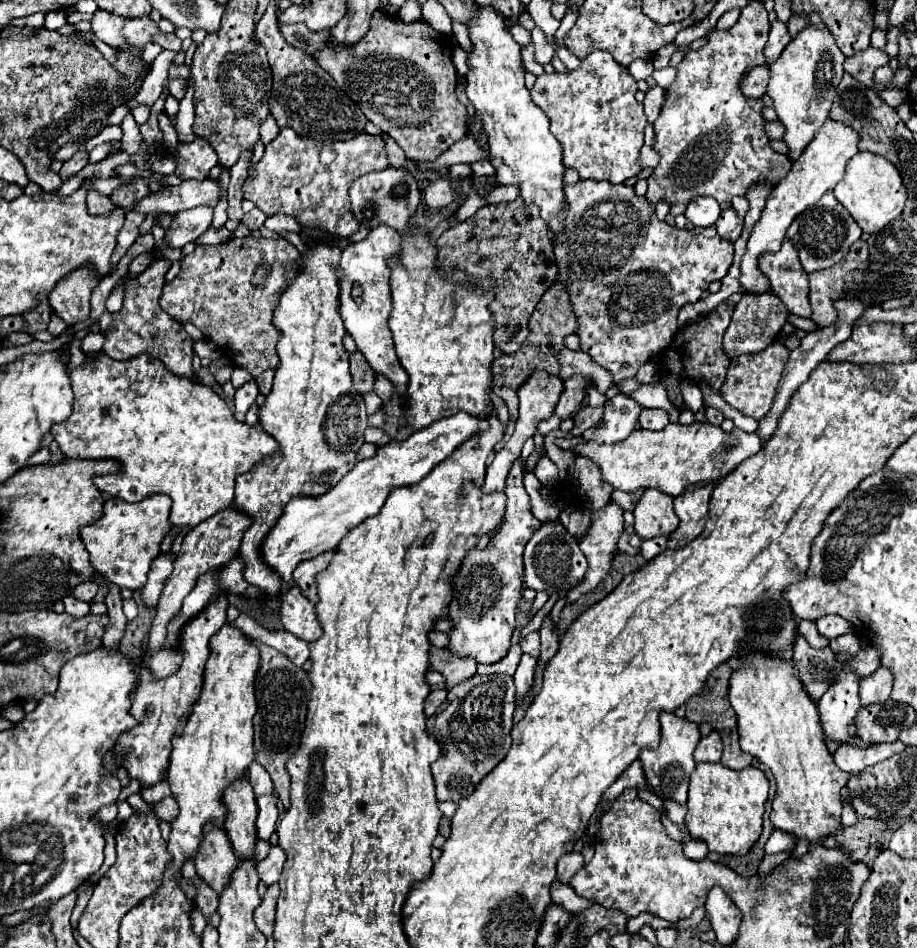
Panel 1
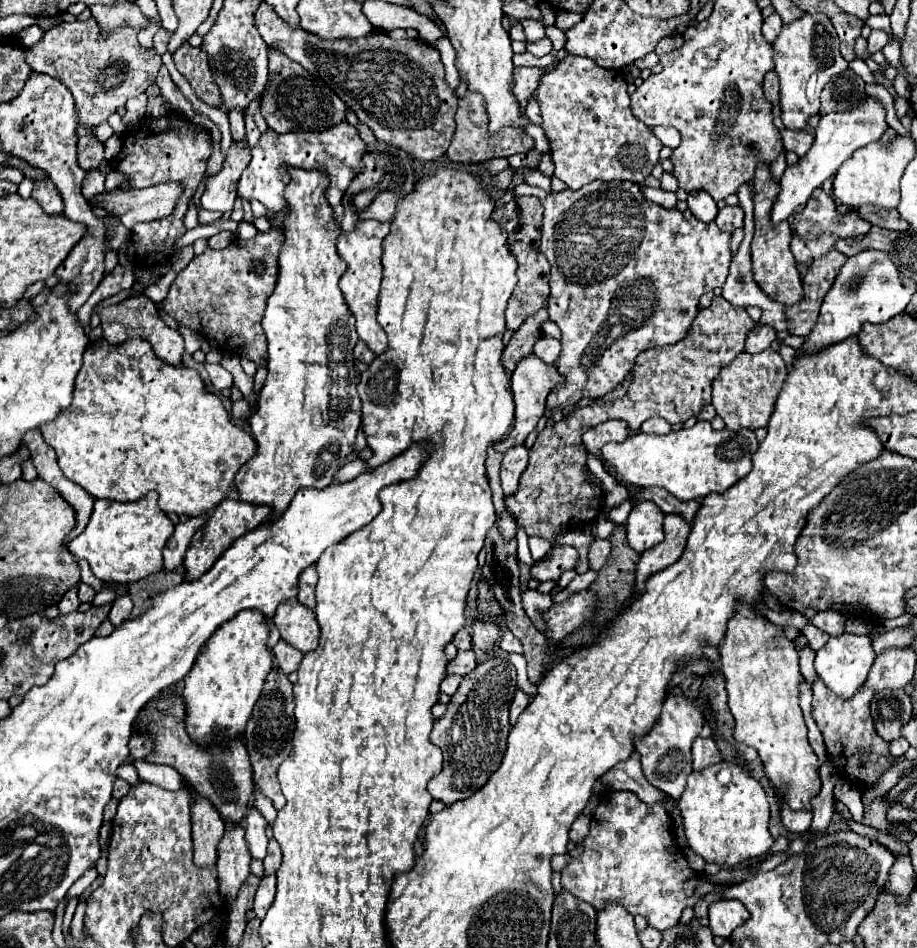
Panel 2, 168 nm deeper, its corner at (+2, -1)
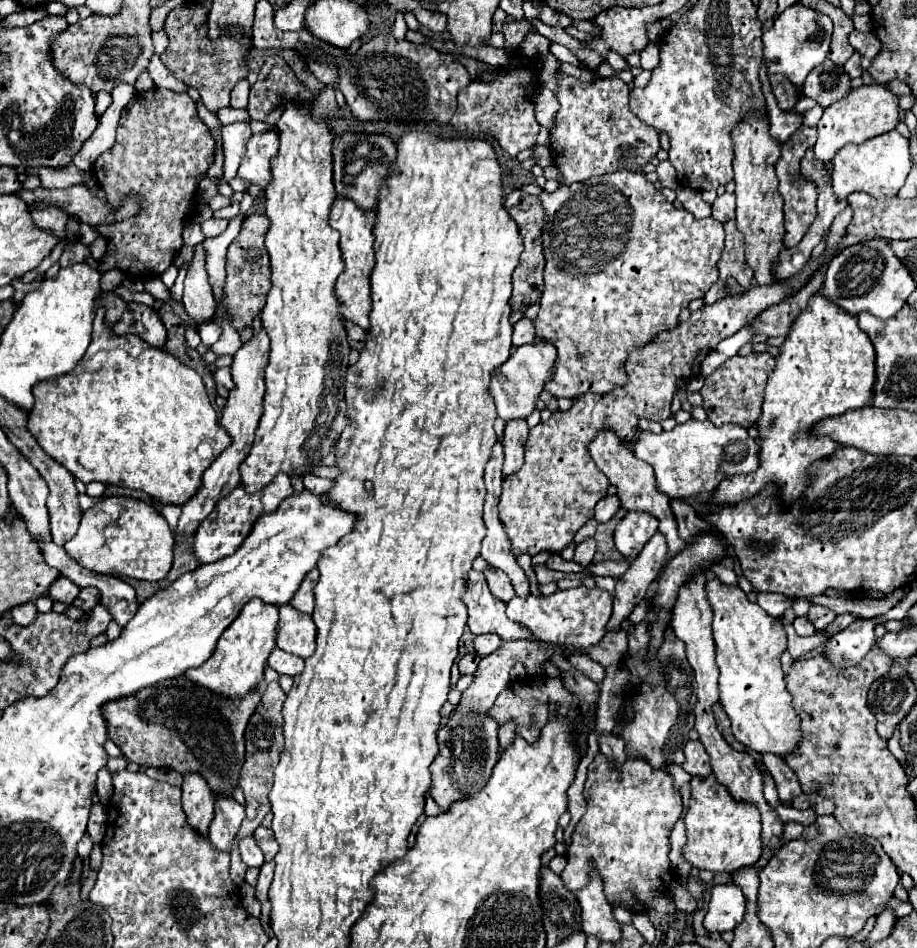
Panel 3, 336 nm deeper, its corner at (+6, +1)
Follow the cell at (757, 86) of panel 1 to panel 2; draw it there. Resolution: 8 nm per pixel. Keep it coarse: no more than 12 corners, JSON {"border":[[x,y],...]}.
{"border":[[776,72],[764,78],[764,94],[776,106],[780,100],[780,86]]}

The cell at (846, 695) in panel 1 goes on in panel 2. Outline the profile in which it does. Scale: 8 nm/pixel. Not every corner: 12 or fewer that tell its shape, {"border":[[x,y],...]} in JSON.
{"border":[[840,634],[816,652],[814,668],[840,698],[866,680],[870,636]]}

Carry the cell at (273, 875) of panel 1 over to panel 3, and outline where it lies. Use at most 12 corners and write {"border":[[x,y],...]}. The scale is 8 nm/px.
{"border":[[258,826],[254,838],[262,848],[266,862],[278,852],[272,830]]}

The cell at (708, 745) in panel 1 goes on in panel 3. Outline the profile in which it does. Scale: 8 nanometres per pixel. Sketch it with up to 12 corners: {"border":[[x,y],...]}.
{"border":[[698,740],[684,746],[684,770],[710,776],[710,758]]}

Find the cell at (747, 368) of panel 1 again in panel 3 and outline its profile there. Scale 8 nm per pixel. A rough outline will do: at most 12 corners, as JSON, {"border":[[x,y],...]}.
{"border":[[768,352],[730,358],[700,394],[716,426],[750,428],[762,414]]}

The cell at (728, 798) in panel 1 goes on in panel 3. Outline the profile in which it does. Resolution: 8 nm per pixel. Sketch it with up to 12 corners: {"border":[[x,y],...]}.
{"border":[[692,776],[684,858],[734,872],[762,854],[762,816]]}

